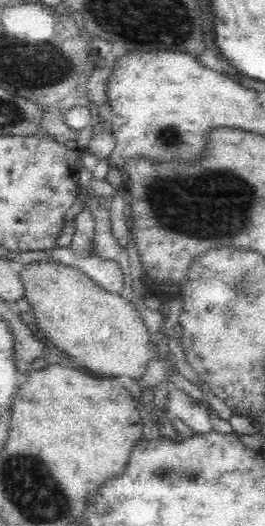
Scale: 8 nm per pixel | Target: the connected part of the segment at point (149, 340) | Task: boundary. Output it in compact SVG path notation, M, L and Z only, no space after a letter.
M55 261L28 264L18 268L18 271L24 285L24 297L32 306L29 318L31 325L51 347L56 347L63 355L84 359L86 369L97 374L98 378L126 376L139 381L146 373L148 363L152 359L158 360L153 335L138 310L120 293L107 291L79 269Z

